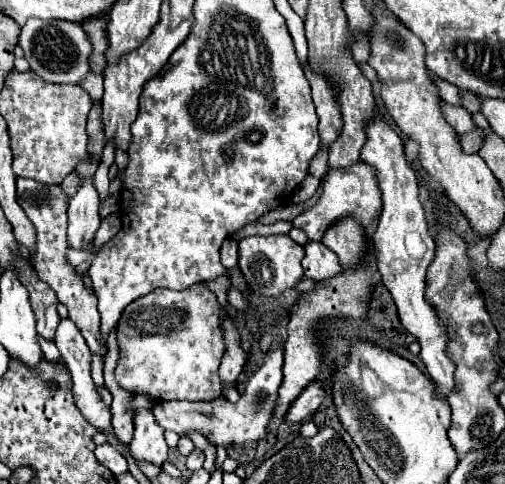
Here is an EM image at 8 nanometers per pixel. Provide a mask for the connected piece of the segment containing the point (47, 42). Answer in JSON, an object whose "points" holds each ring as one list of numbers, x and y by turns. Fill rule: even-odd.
{"points":[[29,18,21,26,19,46,23,48,25,60,29,62,31,70,35,70,47,82,77,84,89,74,87,58,91,54,91,42,77,22,47,22,41,18]]}

